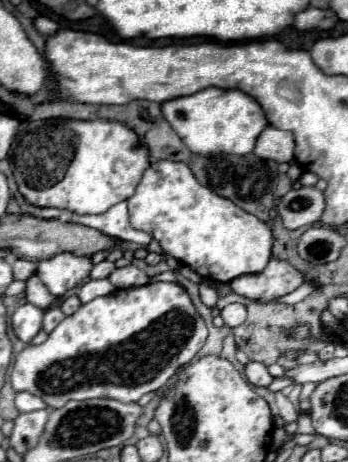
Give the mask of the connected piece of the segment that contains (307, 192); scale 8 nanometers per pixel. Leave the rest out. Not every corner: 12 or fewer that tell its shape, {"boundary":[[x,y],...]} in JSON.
{"boundary":[[299,187],[283,195],[277,213],[287,229],[313,225],[325,211],[323,191]]}

